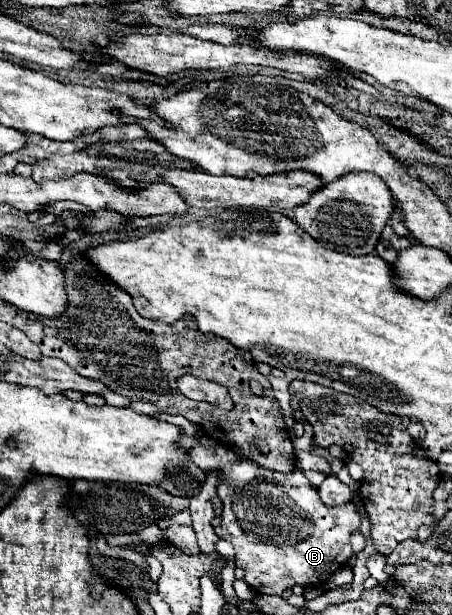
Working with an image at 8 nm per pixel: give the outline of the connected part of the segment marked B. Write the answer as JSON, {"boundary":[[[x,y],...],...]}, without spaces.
{"boundary":[[[196,443],[188,453],[204,473],[214,473],[220,469],[218,497],[224,505],[224,511],[222,511],[222,525],[216,527],[216,535],[234,545],[236,567],[246,571],[244,581],[256,593],[282,595],[282,591],[294,585],[300,585],[300,587],[324,585],[330,573],[346,565],[346,561],[352,557],[350,537],[360,531],[360,515],[354,503],[346,503],[338,507],[324,505],[316,489],[308,483],[308,479],[302,475],[300,469],[294,469],[292,473],[262,469],[248,459],[240,459],[232,449],[226,449],[226,447],[208,449],[200,443]]]}

